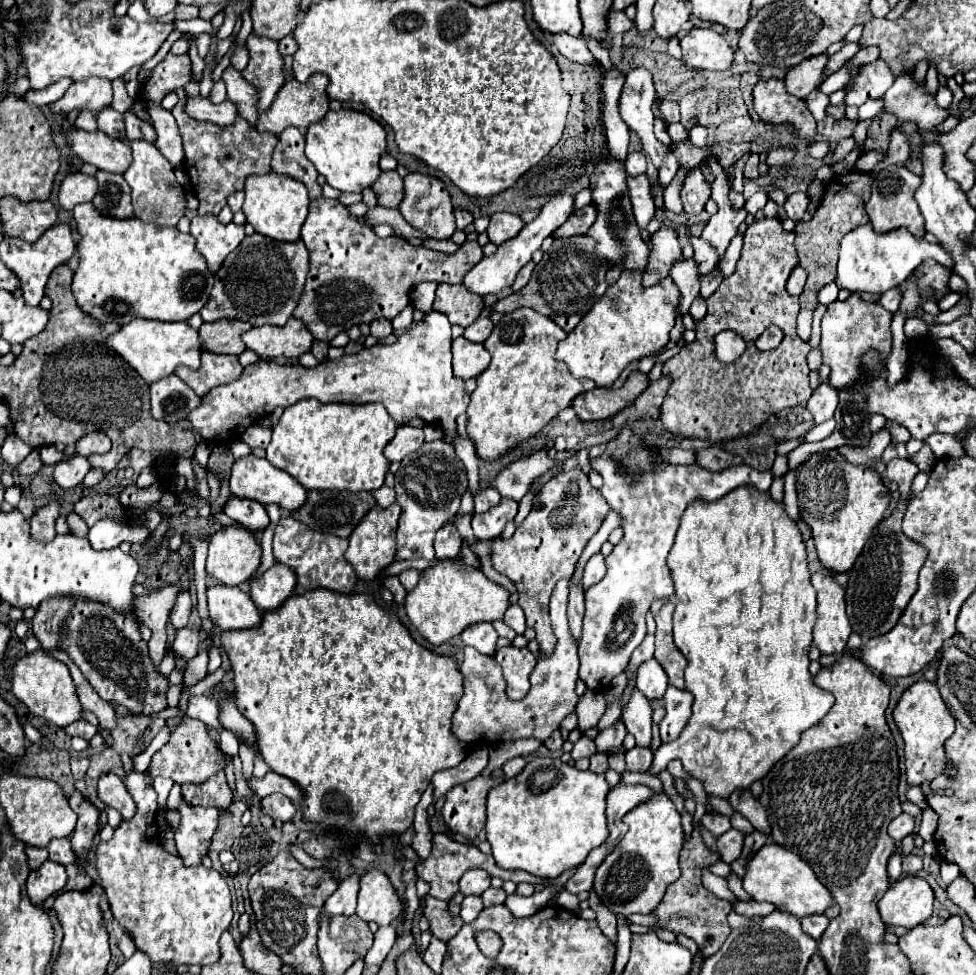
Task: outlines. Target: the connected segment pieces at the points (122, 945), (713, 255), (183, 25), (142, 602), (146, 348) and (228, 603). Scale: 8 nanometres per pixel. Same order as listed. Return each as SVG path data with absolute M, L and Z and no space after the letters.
M123 931L123 935L119 937L119 949L121 949L121 953L125 955L125 959L129 959L133 953L135 953L135 941L133 941L133 937L131 937L131 933L127 933L127 931Z
M691 237L689 241L691 241L693 249L695 249L693 259L697 261L699 273L709 273L709 271L713 271L715 265L717 265L717 261L719 261L717 251L715 251L707 241L703 241L701 237Z
M193 19L193 21L173 21L173 31L183 31L183 33L199 35L201 31L213 33L213 27L211 27L211 23L207 23L207 21Z
M167 585L167 587L157 589L151 595L137 597L137 601L135 601L137 619L153 631L153 637L147 645L149 645L149 657L155 667L159 667L159 663L163 661L165 651L167 651L165 623L167 623L167 617L175 603L177 593L179 593L177 585Z
M133 319L117 333L107 337L105 347L117 353L125 363L129 363L129 367L135 369L145 383L153 383L161 377L171 375L177 365L197 369L201 357L201 341L193 327L189 327L187 323L163 323L151 319Z
M227 585L209 587L207 605L209 605L209 617L223 631L245 627L249 629L261 621L261 611L255 609L251 597L239 587L227 587Z

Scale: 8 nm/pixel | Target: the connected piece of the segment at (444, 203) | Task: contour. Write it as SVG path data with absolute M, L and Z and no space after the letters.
M409 173L405 179L405 191L403 199L399 203L399 213L403 219L415 227L421 229L427 237L433 239L449 239L455 233L455 217L453 217L453 203L449 197L449 191L443 181L431 175L421 175L421 173Z

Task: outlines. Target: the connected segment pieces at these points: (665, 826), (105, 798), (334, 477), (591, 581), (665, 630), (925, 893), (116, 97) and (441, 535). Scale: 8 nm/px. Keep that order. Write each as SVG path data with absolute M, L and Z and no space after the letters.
M655 793L649 801L633 807L623 823L629 825L623 841L601 861L595 871L595 893L613 911L621 915L651 913L661 901L669 883L679 877L679 853L685 845L681 815L665 793Z
M113 773L101 775L99 787L97 787L97 795L99 795L99 799L105 805L117 809L125 821L129 821L135 815L135 811L137 811L137 805L131 799L125 783L117 775L113 775Z
M305 399L305 401L299 401L291 407L285 409L285 413L281 415L279 423L273 427L273 439L267 447L267 461L277 467L277 469L283 469L287 473L291 473L305 489L345 489L345 491L375 491L383 485L385 481L385 473L389 471L389 461L383 457L383 447L393 439L395 435L395 429L397 425L391 421L387 409L383 405L377 405L377 403L367 403L367 405L349 405L349 403L319 403L319 401L313 401L313 399Z
M595 553L587 565L585 565L585 575L581 579L583 583L583 589L587 591L589 587L593 587L597 581L601 581L605 575L605 561L603 561L603 555L601 553Z
M667 601L663 609L657 613L657 631L655 631L655 659L665 669L669 683L675 687L685 687L683 671L687 667L687 659L679 653L679 649L673 643L671 637L671 619L673 619L675 605L673 601Z
M907 875L879 899L879 913L891 927L917 927L933 913L933 889L919 875Z
M122 78L113 80L112 88L113 100L111 107L120 113L125 112L127 109L130 109L135 100L128 95L124 80Z
M445 523L435 535L437 559L453 559L461 551L461 535L453 523Z

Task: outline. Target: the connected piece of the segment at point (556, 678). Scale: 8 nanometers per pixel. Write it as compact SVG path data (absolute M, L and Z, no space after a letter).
M569 577L557 581L551 603L549 603L549 617L553 631L557 635L557 647L551 657L539 657L533 673L531 673L531 691L521 701L509 701L505 697L505 681L501 675L499 665L493 657L477 653L473 647L465 647L463 663L459 671L463 673L463 697L457 703L453 713L453 731L467 747L491 745L499 741L515 741L535 737L545 741L551 733L559 727L563 717L567 717L577 703L575 681L579 671L579 657L577 657L577 643L569 635L567 625L567 599L569 599Z

